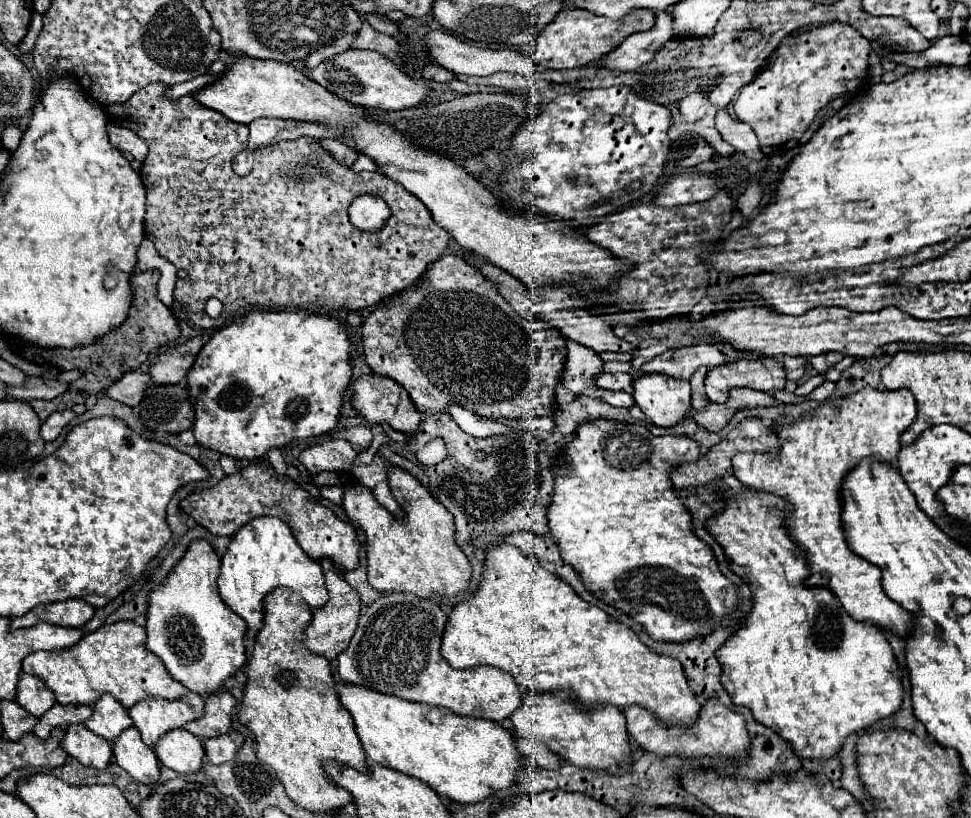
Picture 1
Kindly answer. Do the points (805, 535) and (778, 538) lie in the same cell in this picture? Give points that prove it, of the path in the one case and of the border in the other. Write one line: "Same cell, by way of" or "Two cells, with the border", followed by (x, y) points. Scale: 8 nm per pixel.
Two cells, with the border (781, 498), (788, 503), (788, 509), (784, 512), (785, 527), (789, 532), (789, 537), (804, 550), (806, 564), (808, 564), (810, 569), (809, 575)

